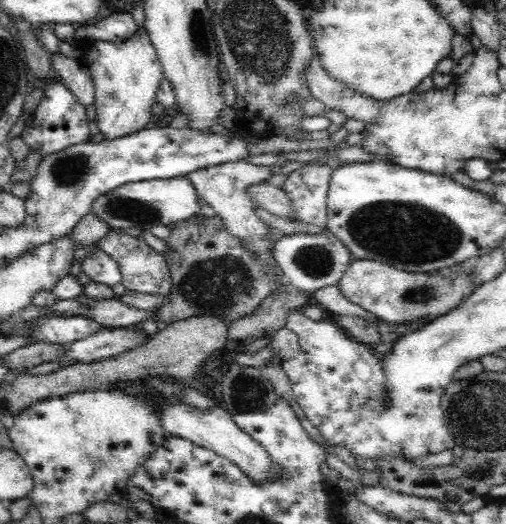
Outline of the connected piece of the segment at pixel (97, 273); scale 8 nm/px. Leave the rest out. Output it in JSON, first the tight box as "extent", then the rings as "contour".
{"extent":[79,250,121,286],"contour":[[[101,250],[92,251],[79,263],[79,272],[87,275],[92,282],[113,286],[121,280],[117,263]]]}

